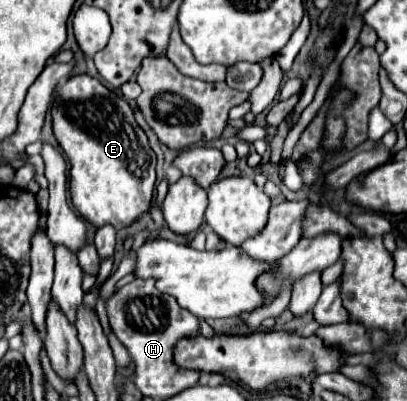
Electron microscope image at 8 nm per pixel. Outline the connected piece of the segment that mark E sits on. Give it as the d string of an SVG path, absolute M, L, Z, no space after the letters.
M82 73L56 87L50 113L54 137L70 163L70 197L82 219L94 223L96 227L110 223L116 229L122 229L130 225L138 215L148 211L156 181L156 155L148 145L146 133L138 127L132 107L122 97L106 89L98 79Z

